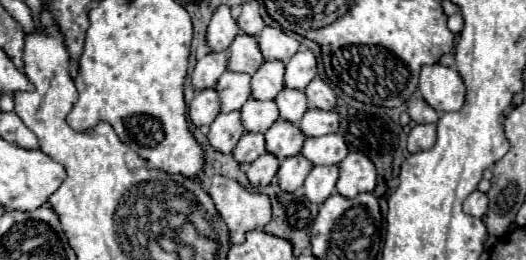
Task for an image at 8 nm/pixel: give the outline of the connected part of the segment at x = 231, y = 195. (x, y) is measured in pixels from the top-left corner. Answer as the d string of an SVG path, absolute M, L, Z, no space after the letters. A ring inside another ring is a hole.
M213 176L207 194L229 228L231 244L243 242L249 230L263 228L271 220L269 198L259 192L247 192L231 178Z

